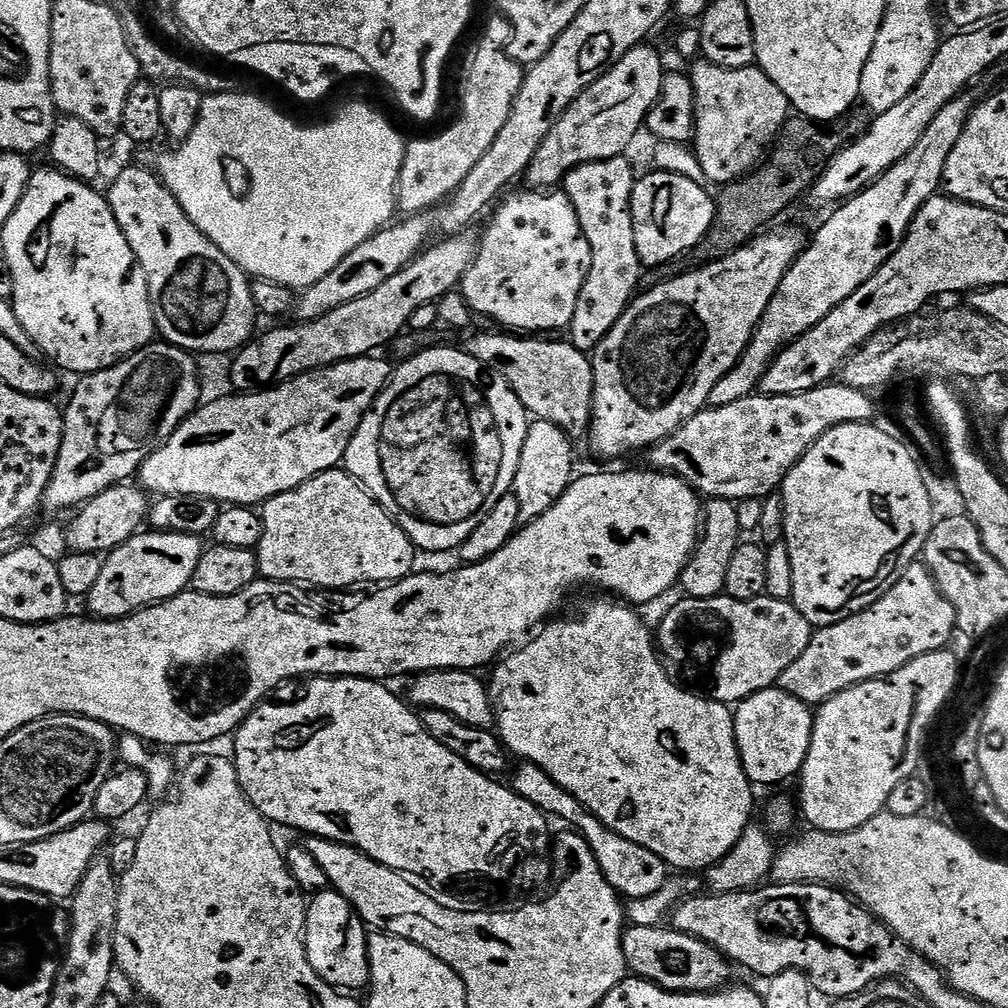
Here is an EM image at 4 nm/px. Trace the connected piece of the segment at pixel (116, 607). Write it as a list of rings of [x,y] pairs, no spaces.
[[[144,530],[130,537],[125,544],[120,544],[104,556],[102,574],[99,576],[97,584],[94,585],[94,590],[90,590],[90,594],[86,598],[86,604],[92,611],[89,613],[101,620],[121,620],[123,616],[131,616],[133,612],[139,612],[141,608],[161,604],[163,600],[179,596],[191,585],[194,569],[197,568],[205,547],[205,541],[201,537],[190,534]]]

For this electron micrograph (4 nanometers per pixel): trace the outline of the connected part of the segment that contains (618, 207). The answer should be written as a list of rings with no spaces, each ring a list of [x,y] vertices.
[[[624,156],[583,164],[564,177],[562,191],[568,195],[578,214],[582,234],[586,234],[586,242],[590,242],[592,255],[590,270],[582,286],[582,294],[578,294],[578,302],[574,306],[574,318],[570,318],[566,329],[567,339],[578,351],[585,354],[595,352],[602,338],[610,334],[610,330],[616,325],[618,318],[622,318],[622,314],[632,303],[642,284],[642,265],[638,258],[638,246],[634,246],[634,222],[632,221],[632,191],[637,179],[638,172],[632,169],[631,162]]]

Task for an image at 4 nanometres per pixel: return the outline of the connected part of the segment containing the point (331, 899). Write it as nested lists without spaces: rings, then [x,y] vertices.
[[[335,890],[318,891],[307,901],[304,913],[304,949],[310,966],[337,990],[367,989],[370,984],[368,938],[370,932],[363,920],[342,894]]]

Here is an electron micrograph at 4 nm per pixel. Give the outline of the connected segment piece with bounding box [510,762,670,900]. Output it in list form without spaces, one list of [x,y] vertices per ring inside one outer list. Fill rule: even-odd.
[[[520,762],[517,765],[512,774],[512,780],[510,779],[512,791],[517,792],[522,798],[526,798],[526,802],[538,806],[538,810],[548,818],[557,816],[558,819],[568,823],[565,825],[571,826],[579,832],[590,846],[606,882],[610,882],[610,886],[615,892],[620,893],[621,897],[628,900],[646,898],[650,894],[655,894],[657,890],[662,890],[662,886],[669,883],[670,869],[662,858],[658,858],[658,854],[654,854],[650,850],[646,850],[646,846],[638,846],[638,842],[630,842],[630,838],[622,838],[622,834],[610,830],[593,812],[581,806],[578,798],[574,798],[566,790],[562,790],[562,786],[558,786],[558,782],[554,782],[554,778],[550,778],[550,774],[546,774],[546,770],[542,770],[537,764]]]

